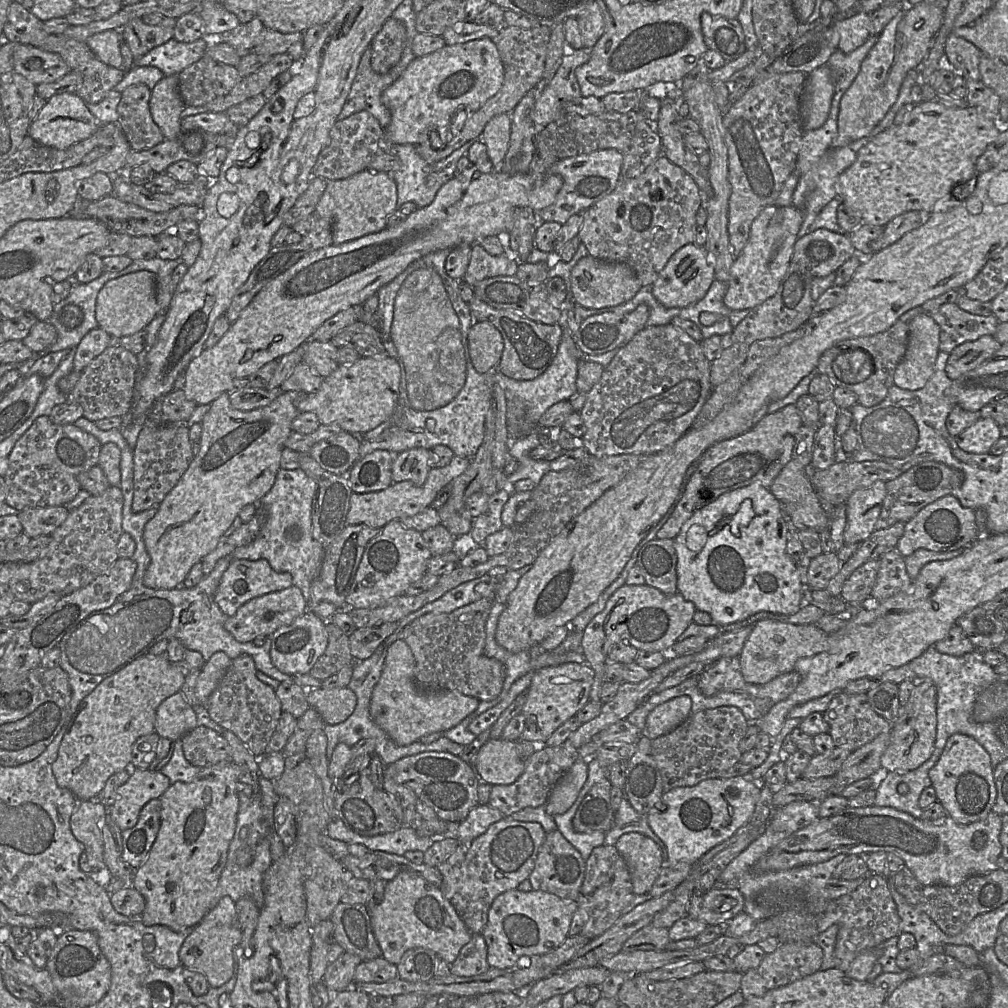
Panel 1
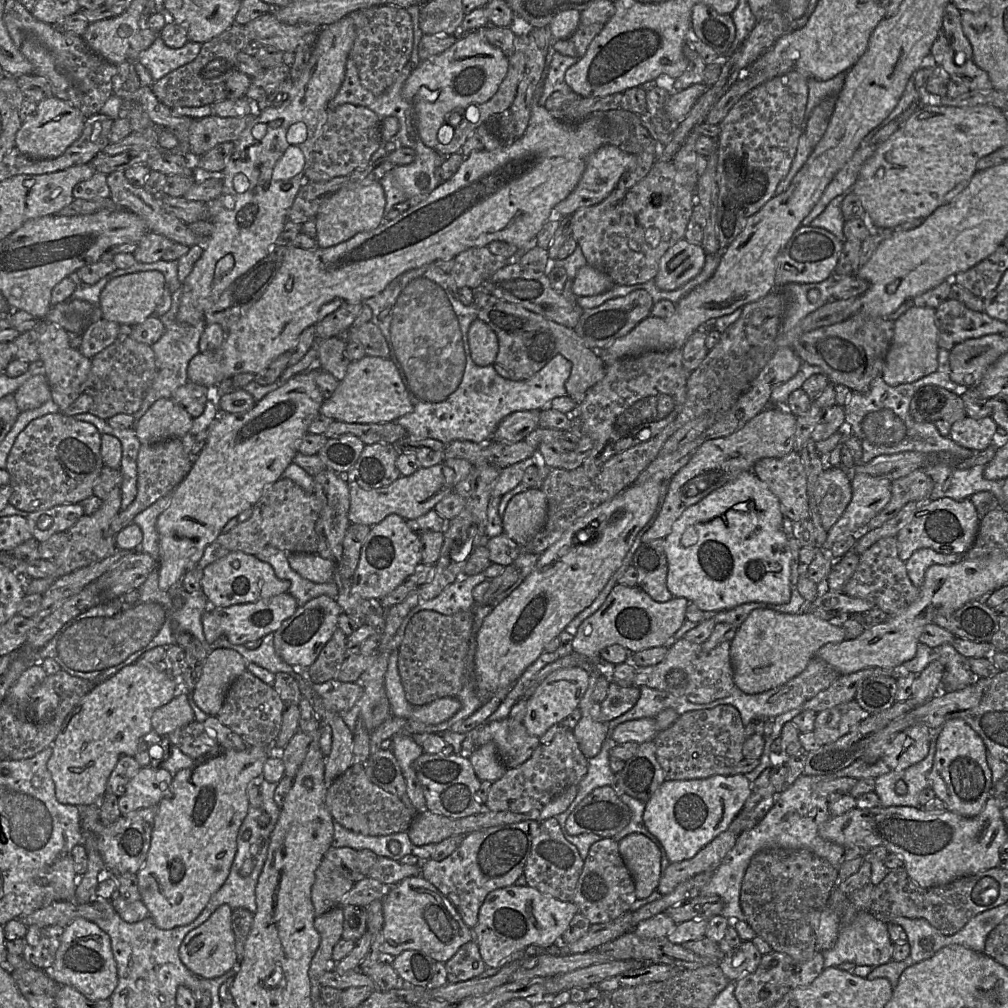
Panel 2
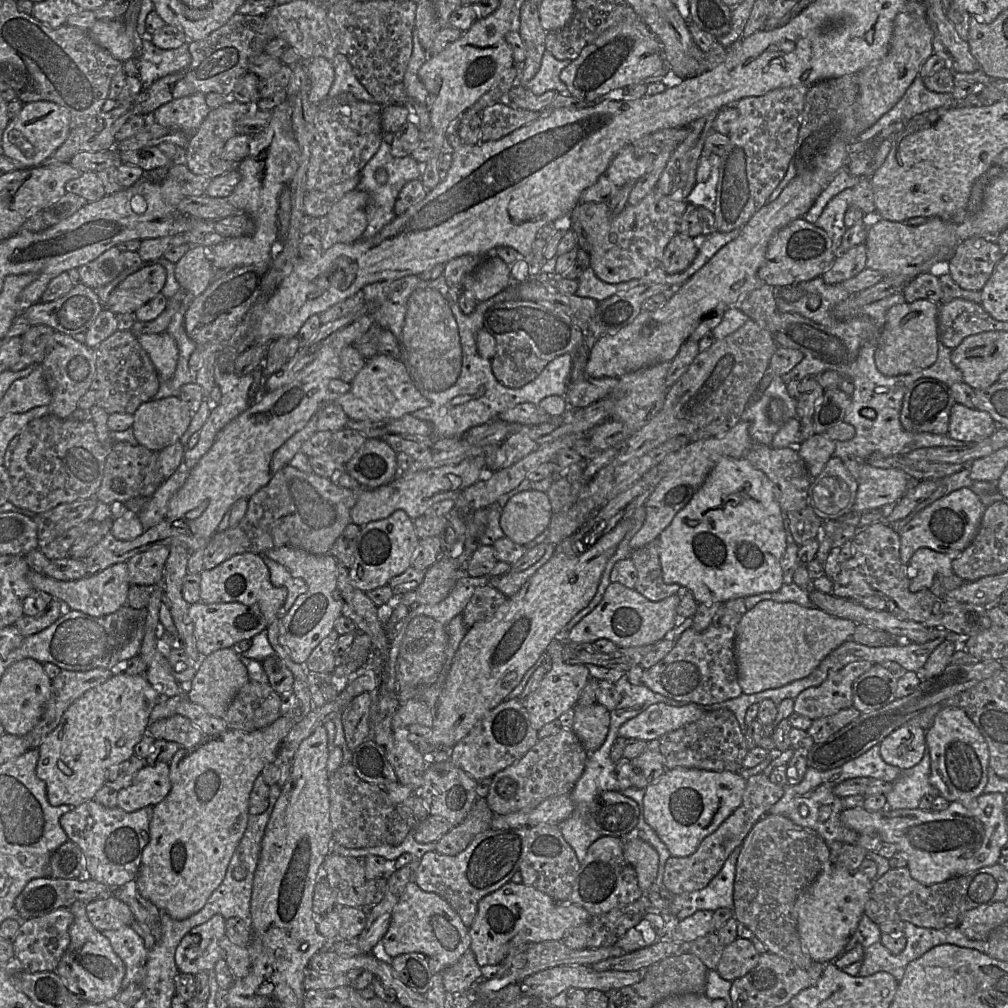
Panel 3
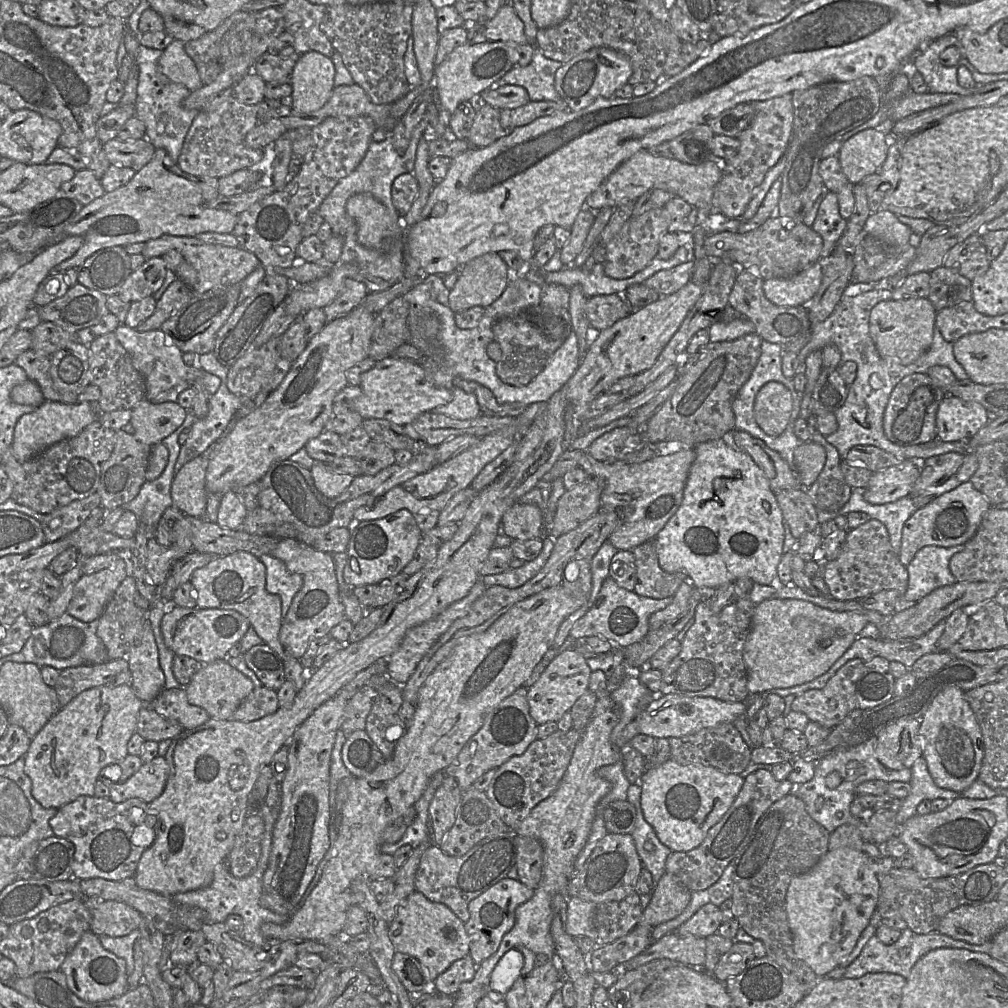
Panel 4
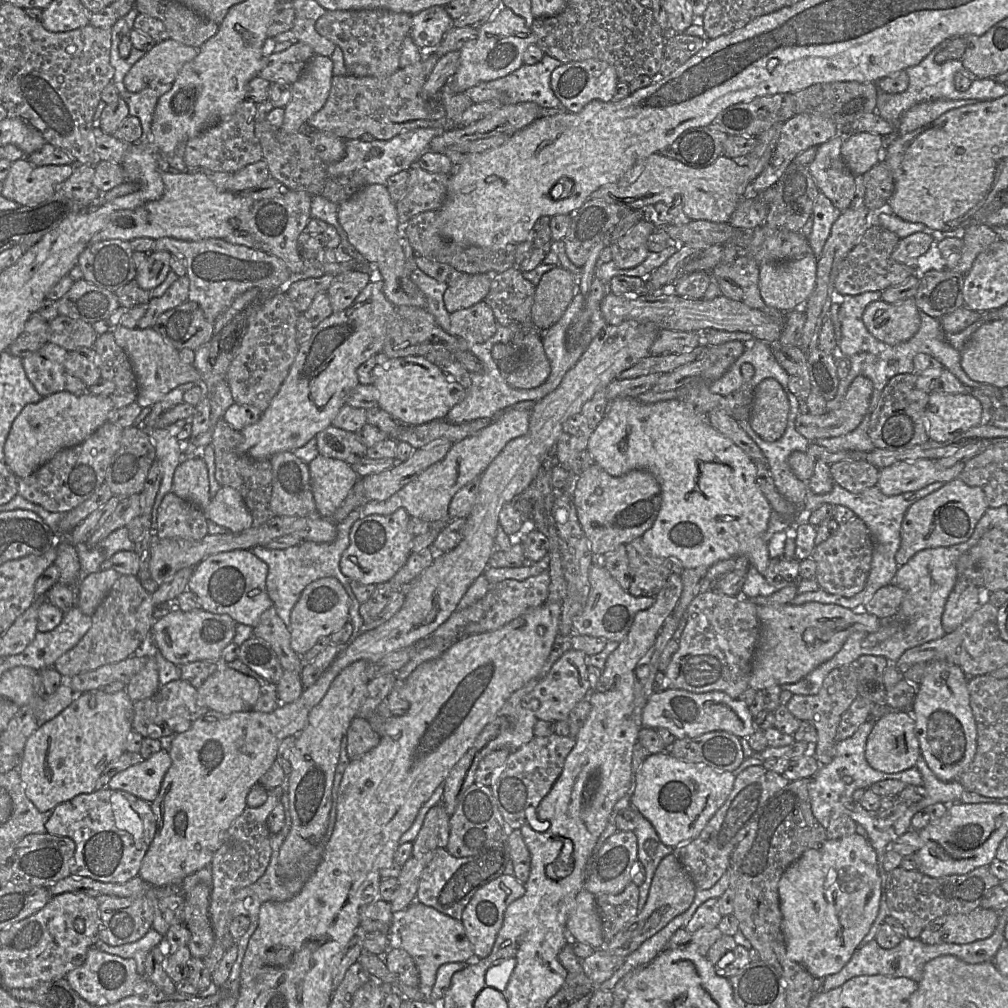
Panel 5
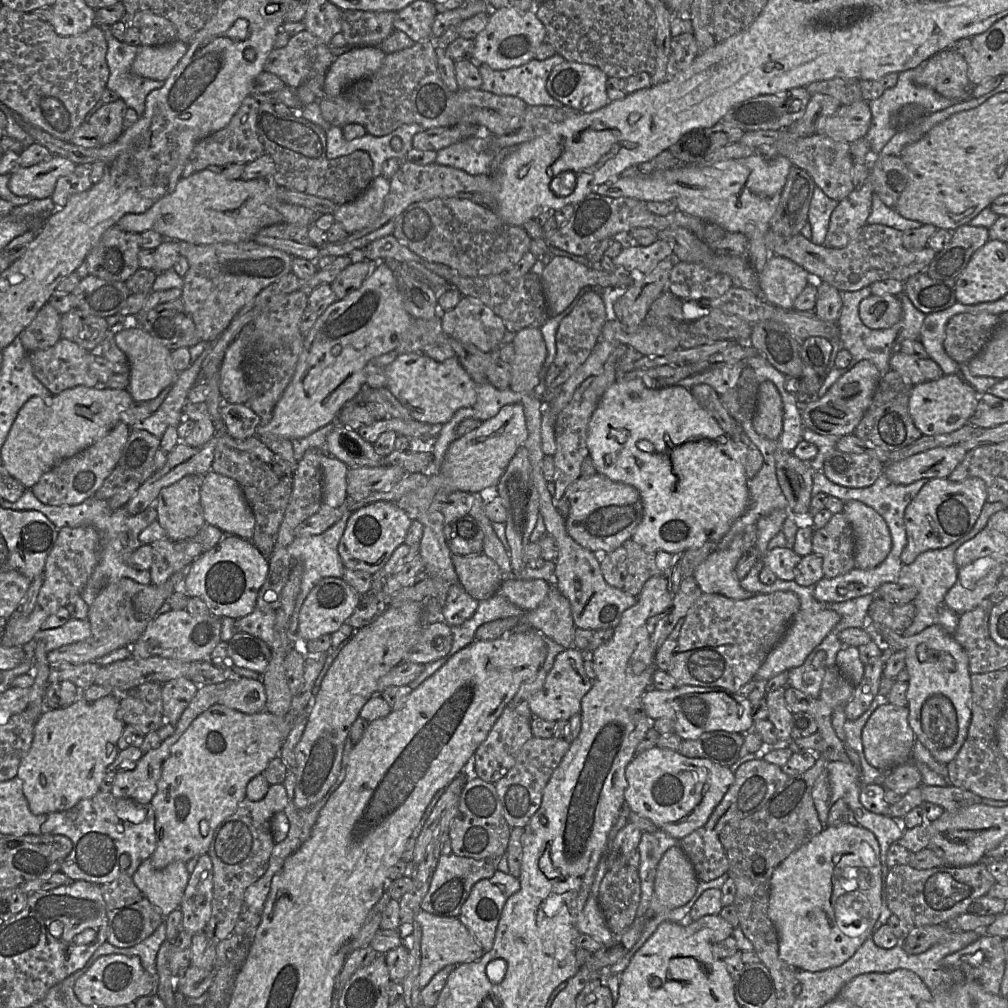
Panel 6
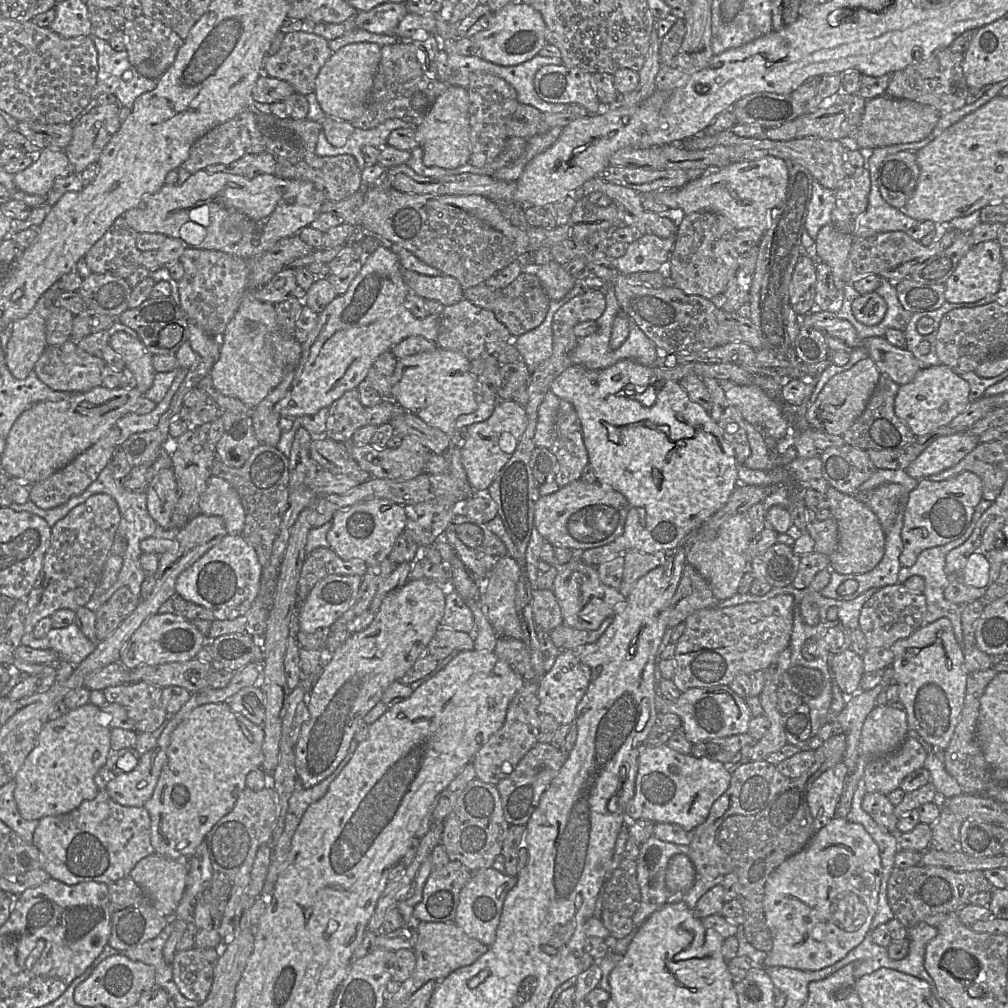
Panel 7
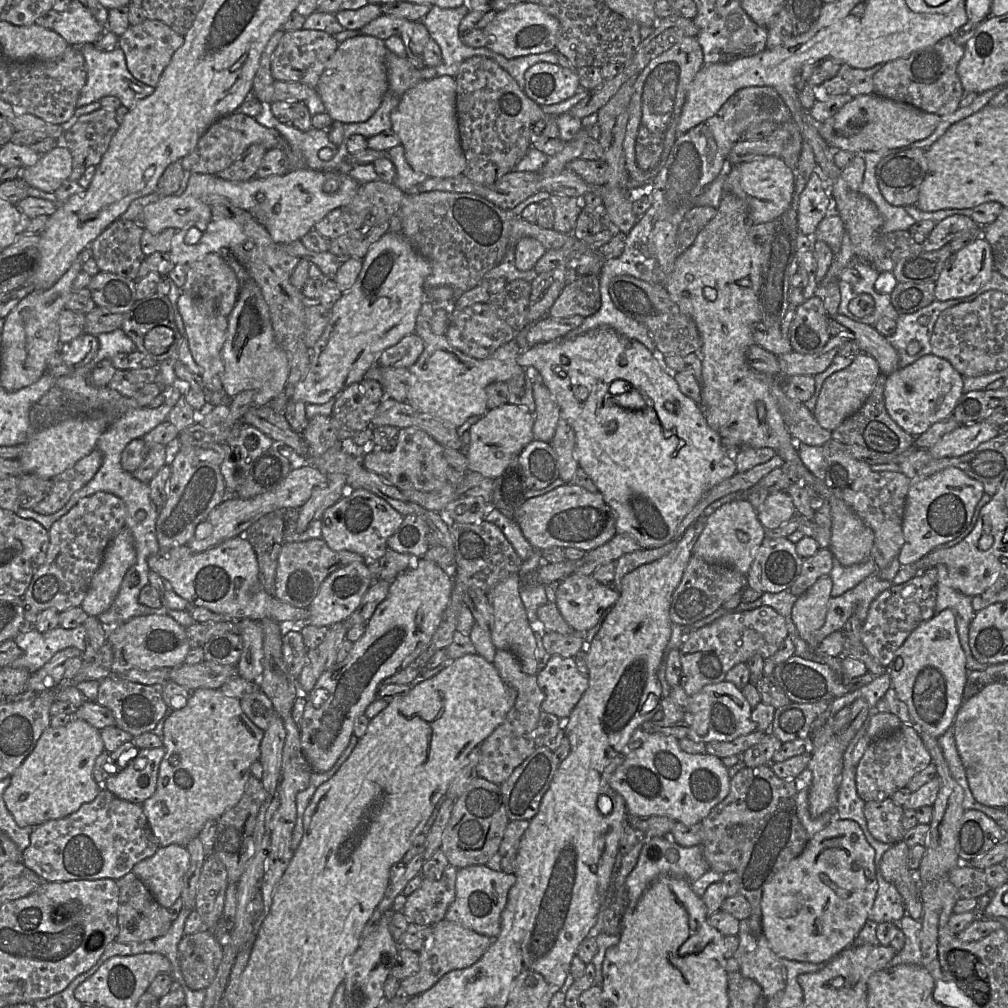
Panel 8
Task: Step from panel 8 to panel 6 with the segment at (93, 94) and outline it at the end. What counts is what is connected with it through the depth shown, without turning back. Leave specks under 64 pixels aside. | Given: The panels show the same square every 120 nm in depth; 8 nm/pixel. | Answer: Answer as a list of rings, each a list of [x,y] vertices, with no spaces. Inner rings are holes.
[[[99,25],[107,41],[106,61],[109,67],[109,78],[106,87],[119,95],[128,108],[142,116],[145,111],[147,95],[160,89],[164,81],[144,78],[131,73],[131,65],[138,53],[138,47],[120,42],[113,36],[110,26]]]

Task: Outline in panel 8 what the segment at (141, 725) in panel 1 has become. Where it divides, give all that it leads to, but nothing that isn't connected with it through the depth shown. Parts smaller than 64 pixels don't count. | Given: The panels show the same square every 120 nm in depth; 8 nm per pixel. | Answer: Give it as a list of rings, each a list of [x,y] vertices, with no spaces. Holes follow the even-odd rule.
[[[74,718],[64,726],[49,726],[38,739],[32,752],[11,776],[11,783],[3,793],[7,809],[21,828],[39,826],[49,820],[61,819],[76,812],[83,804],[92,802],[101,785],[93,778],[93,767],[97,757],[105,750],[100,730],[86,721]]]

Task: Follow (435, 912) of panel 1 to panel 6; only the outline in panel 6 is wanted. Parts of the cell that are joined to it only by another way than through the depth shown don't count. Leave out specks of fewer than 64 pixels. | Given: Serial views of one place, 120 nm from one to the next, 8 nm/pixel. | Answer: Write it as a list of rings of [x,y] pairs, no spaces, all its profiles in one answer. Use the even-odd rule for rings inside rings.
[[[420,910],[416,920],[422,929],[419,973],[419,986],[421,989],[427,986],[434,975],[444,967],[474,962],[485,953],[468,929],[456,917],[441,917]]]

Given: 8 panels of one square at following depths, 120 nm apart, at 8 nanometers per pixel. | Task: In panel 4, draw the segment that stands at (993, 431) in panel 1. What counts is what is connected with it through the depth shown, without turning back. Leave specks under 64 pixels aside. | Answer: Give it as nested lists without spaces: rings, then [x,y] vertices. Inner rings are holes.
[[[946,395],[937,415],[937,438],[944,442],[968,441],[989,422],[987,410],[978,402]]]

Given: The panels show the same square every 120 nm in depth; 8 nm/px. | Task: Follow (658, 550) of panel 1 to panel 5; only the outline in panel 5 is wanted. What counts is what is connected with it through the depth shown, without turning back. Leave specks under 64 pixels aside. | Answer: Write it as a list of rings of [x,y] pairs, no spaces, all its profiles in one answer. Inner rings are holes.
[[[641,537],[625,546],[631,578],[628,592],[636,597],[655,597],[670,575],[663,565],[664,558],[655,557]]]

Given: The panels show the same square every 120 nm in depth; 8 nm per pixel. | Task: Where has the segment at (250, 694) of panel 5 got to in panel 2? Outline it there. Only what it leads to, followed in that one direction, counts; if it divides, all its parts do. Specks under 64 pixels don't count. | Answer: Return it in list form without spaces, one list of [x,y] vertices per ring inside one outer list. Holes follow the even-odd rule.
[[[219,648],[208,654],[202,674],[194,688],[192,698],[196,705],[208,716],[216,716],[222,708],[231,684],[247,670],[247,661],[233,649]]]

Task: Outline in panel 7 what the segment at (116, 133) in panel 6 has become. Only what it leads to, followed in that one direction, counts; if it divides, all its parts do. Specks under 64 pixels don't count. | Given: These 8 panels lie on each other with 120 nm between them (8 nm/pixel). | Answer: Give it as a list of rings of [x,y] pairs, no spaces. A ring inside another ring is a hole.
[[[118,103],[98,105],[75,124],[72,139],[65,148],[65,153],[71,163],[71,173],[80,174],[90,164],[97,163],[104,147],[121,126],[118,117],[120,107]]]

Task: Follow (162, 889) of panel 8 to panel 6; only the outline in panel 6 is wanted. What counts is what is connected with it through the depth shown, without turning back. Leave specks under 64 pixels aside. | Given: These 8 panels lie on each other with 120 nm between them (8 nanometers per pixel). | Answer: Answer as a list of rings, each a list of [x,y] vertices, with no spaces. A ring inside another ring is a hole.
[[[149,857],[139,865],[132,879],[166,917],[180,907],[189,876],[186,863],[183,861],[174,861],[162,869],[156,869]]]

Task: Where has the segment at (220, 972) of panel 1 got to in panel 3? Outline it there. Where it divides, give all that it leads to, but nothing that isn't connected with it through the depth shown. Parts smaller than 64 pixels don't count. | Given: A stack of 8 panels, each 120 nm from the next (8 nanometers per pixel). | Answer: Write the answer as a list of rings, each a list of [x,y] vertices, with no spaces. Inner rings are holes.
[[[214,915],[206,923],[191,929],[180,941],[175,952],[179,972],[196,975],[214,970],[218,960],[223,959],[219,941],[226,935],[226,919]]]

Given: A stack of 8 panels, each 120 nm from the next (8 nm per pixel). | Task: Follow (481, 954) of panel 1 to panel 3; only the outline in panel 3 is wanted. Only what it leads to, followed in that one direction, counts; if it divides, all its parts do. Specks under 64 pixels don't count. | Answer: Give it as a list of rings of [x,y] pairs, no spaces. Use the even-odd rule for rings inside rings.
[[[470,949],[441,973],[444,988],[448,994],[468,992],[473,985],[482,980],[481,968]]]

